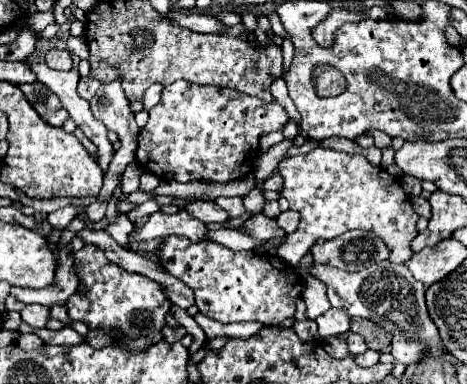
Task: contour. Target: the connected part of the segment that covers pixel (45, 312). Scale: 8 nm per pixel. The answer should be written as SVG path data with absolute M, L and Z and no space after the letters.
M27 304L21 310L21 318L31 326L31 328L45 328L47 320L49 320L49 308L41 306L41 304Z

